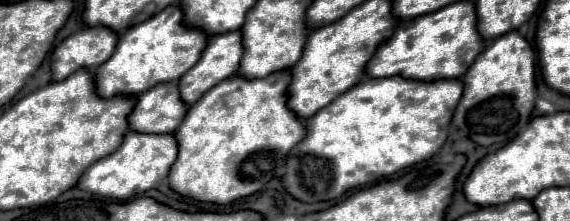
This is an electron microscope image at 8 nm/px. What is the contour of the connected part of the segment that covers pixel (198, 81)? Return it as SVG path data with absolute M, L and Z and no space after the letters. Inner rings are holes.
M241 32L233 34L217 34L209 38L205 50L201 52L201 58L197 64L185 72L177 86L181 100L191 106L205 94L205 90L211 90L217 82L233 76L237 72L241 60Z

